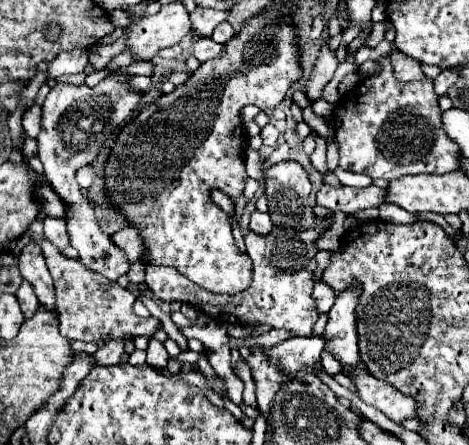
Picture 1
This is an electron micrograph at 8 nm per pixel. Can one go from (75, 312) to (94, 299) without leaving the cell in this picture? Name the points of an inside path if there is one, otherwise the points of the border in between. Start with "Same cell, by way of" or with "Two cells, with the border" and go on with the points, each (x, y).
Same cell, by way of (80, 302)

